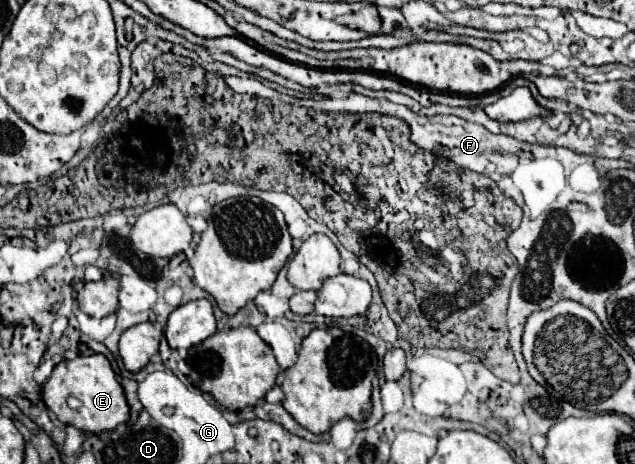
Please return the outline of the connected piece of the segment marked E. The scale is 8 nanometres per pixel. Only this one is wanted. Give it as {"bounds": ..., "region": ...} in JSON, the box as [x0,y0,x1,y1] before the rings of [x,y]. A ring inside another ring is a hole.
{"bounds":[43,355,129,433],"region":[[[77,355],[75,359],[65,359],[55,365],[51,377],[43,385],[43,401],[49,411],[65,425],[73,425],[85,433],[103,433],[113,431],[117,425],[129,419],[129,405],[123,395],[123,387],[119,385],[115,371],[105,355]],[[73,395],[81,401],[79,409],[71,409],[67,405],[67,397]]]}

